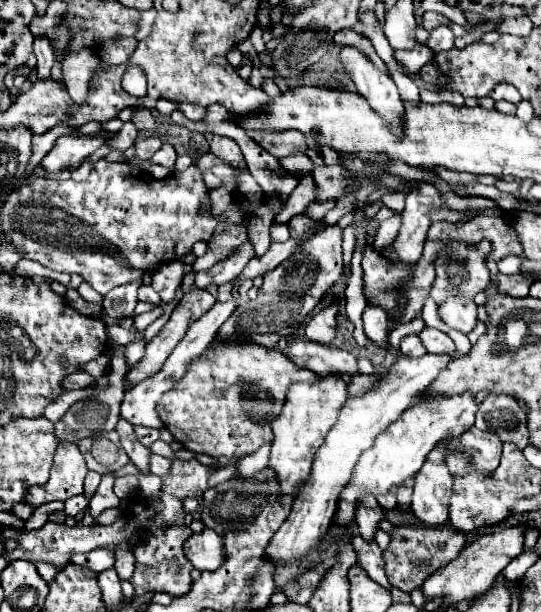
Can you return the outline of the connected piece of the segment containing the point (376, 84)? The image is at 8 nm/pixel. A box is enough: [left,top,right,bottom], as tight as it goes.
[338,46,402,134]

